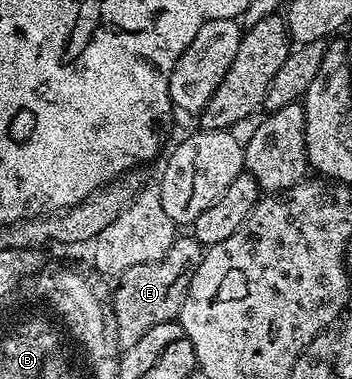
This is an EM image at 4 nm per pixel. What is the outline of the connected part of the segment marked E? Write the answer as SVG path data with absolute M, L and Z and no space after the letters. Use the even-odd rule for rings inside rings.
M180 234L160 260L133 265L118 275L116 283L119 284L114 284L111 307L120 348L137 345L137 341L141 341L141 337L145 337L153 325L178 320L179 310L187 296L193 273L197 273L197 265L201 265L204 250L194 234Z

